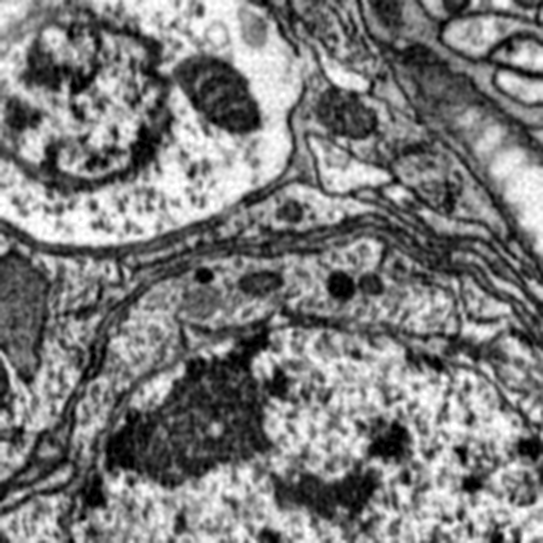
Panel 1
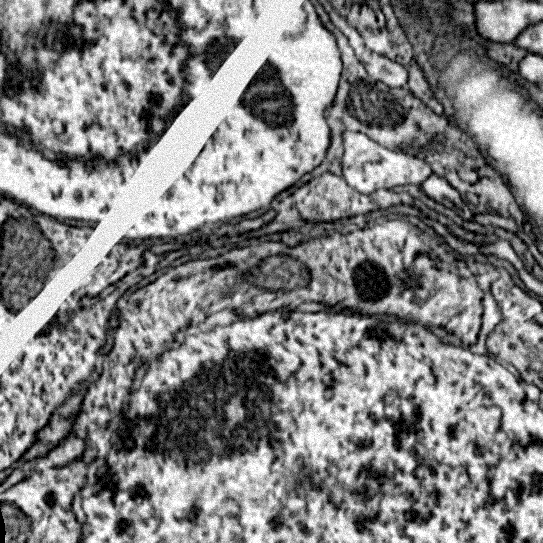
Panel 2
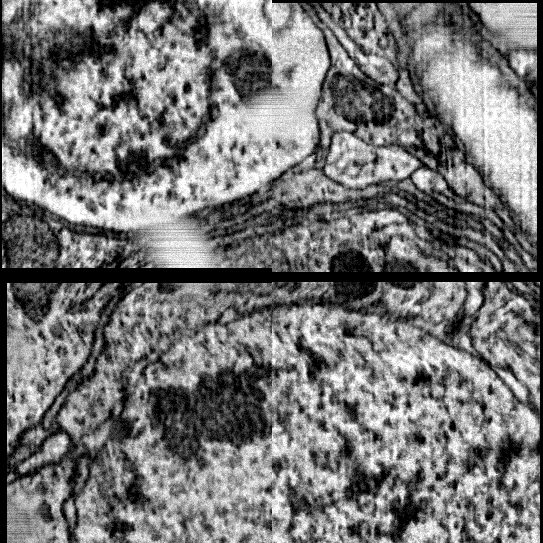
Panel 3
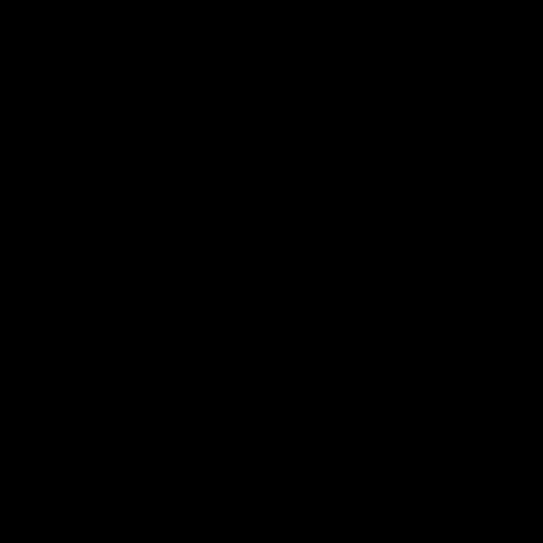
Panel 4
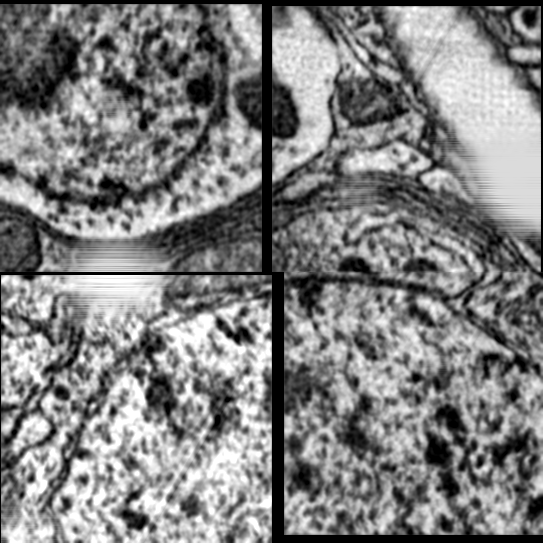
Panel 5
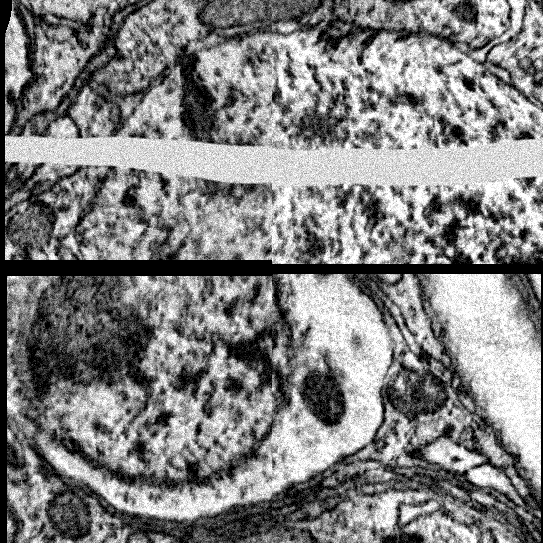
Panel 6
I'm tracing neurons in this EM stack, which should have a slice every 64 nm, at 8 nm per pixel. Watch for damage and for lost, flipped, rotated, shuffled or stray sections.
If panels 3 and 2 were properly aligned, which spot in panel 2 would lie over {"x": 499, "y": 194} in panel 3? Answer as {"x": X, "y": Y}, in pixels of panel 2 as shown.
{"x": 516, "y": 199}

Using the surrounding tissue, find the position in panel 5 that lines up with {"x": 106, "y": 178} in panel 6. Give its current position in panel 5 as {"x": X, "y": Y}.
{"x": 73, "y": 437}

